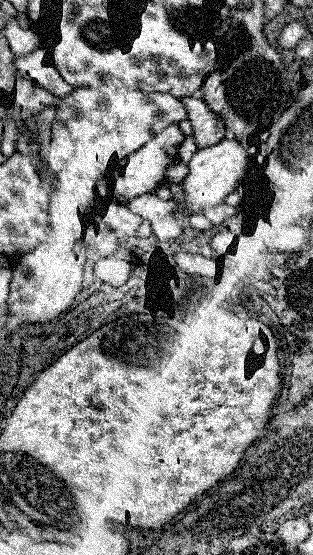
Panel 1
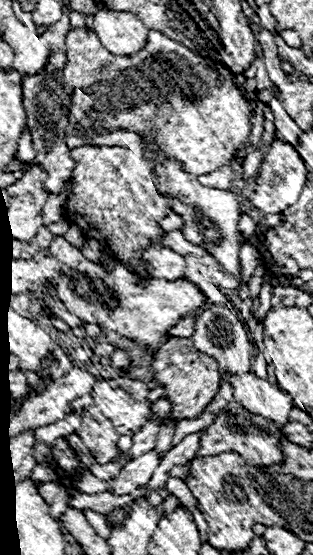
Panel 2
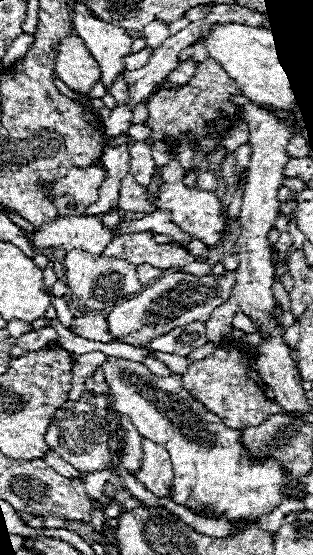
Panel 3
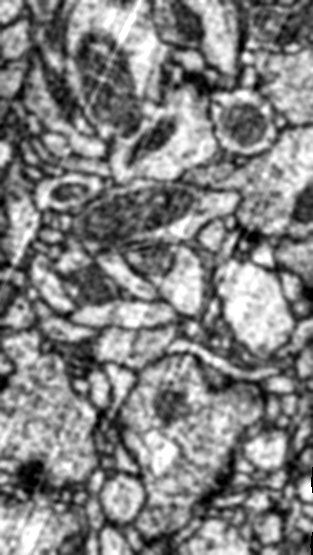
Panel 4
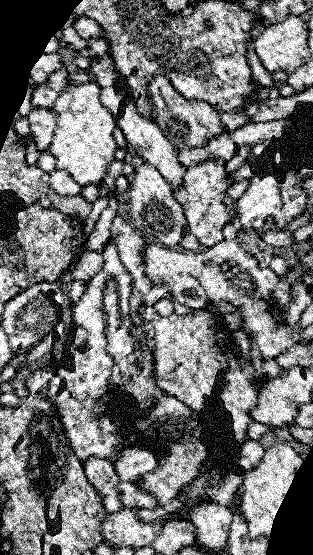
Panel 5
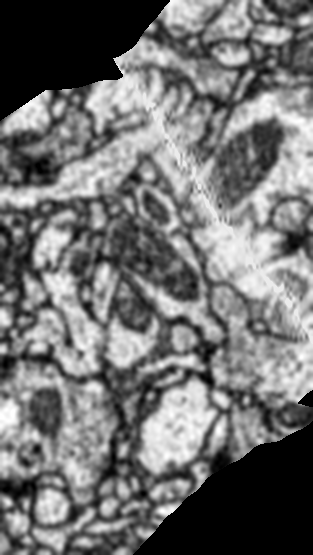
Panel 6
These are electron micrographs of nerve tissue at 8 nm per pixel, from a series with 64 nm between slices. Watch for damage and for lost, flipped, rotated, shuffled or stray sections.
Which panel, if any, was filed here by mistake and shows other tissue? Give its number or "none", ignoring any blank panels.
1

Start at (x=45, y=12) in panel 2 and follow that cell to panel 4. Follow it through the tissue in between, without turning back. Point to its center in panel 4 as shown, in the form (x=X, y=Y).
(x=10, y=9)

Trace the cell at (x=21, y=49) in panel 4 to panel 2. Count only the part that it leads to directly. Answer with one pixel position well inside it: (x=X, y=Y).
(x=26, y=154)

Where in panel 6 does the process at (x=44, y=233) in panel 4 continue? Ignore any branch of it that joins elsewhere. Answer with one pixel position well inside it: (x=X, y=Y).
(x=98, y=218)

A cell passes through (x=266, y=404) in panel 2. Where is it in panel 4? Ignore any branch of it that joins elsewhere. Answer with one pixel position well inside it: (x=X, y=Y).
(x=99, y=301)

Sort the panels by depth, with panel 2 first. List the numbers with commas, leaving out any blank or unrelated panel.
2, 5, 3, 6, 4

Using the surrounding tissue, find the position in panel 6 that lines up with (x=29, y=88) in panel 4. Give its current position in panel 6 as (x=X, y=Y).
(x=206, y=95)

